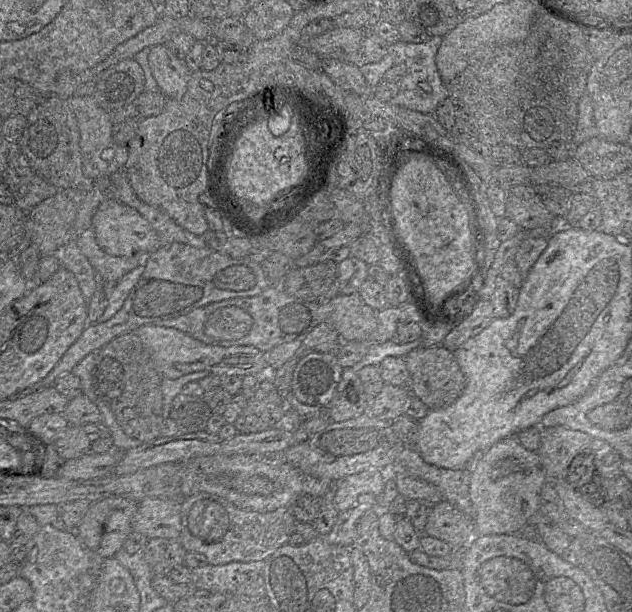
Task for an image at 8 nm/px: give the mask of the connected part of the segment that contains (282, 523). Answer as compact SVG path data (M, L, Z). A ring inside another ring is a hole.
M200 492L185 497L181 505L181 533L179 542L187 552L205 555L208 564L265 560L289 542L297 523L288 507L260 513L243 510L215 494Z

